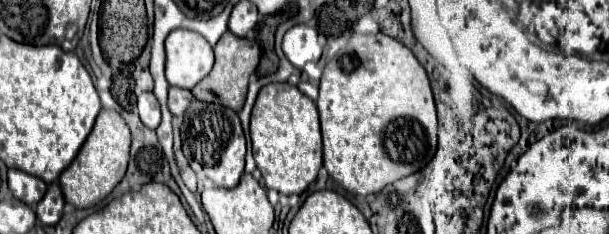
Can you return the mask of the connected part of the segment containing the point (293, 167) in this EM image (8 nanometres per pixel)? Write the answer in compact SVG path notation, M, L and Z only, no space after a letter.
M270 83L260 89L252 109L250 137L256 165L268 189L300 195L322 167L322 137L316 103L290 83Z

